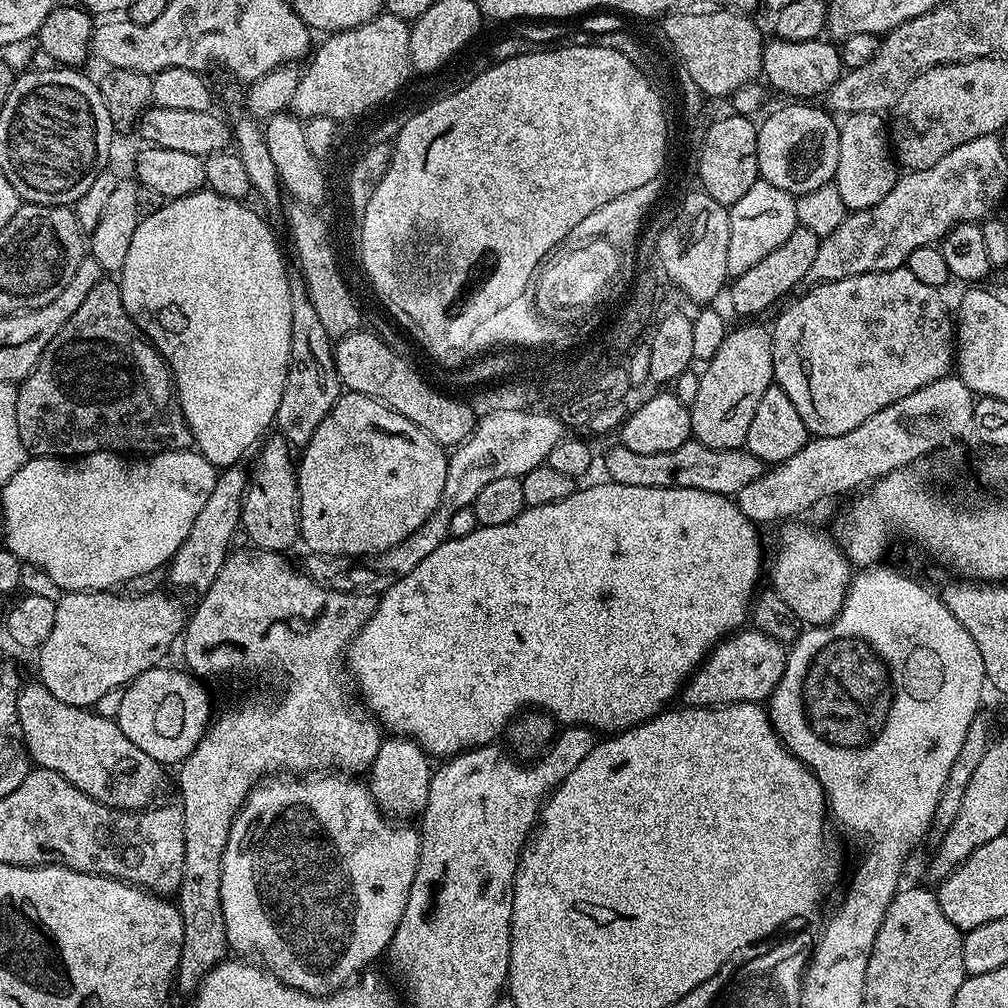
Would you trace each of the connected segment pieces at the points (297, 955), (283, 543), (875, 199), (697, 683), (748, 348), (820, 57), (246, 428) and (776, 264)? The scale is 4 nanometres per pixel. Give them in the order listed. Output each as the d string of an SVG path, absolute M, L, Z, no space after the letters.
M308 774L303 778L268 778L256 785L252 793L248 795L248 801L240 807L238 814L232 819L230 834L226 838L226 846L222 854L222 874L220 875L220 901L222 902L222 918L226 922L226 938L228 947L233 953L248 954L244 952L257 952L259 963L272 972L286 986L294 990L302 990L311 996L328 996L349 983L357 974L363 973L369 967L371 960L378 956L383 957L388 950L388 944L394 938L394 930L398 930L398 922L402 922L402 910L406 910L406 898L410 898L410 886L414 886L414 874L418 870L418 858L420 857L420 833L415 827L407 828L407 823L393 822L380 811L380 807L374 802L372 792L368 789L363 779L353 778L348 774Z
M269 435L263 444L259 449L260 457L252 472L250 468L247 477L248 488L244 491L240 511L240 528L244 529L255 547L284 554L289 551L287 548L294 547L300 540L300 491L296 481L298 468L294 456L288 453L290 445L283 436Z
M849 112L839 121L840 145L834 183L845 209L872 208L890 194L898 179L898 165L890 143L890 128L879 112Z
M737 630L731 636L725 636L688 677L682 689L683 703L694 708L714 708L767 701L786 670L787 661L785 645L765 632Z
M744 322L741 328L729 330L718 354L707 360L700 372L698 394L690 405L692 436L714 450L734 450L747 445L754 410L758 410L758 401L774 382L771 331L754 323L758 322Z
M772 38L764 45L763 79L769 89L777 88L782 95L788 96L784 98L823 97L840 81L844 71L845 66L840 60L839 47L824 38L808 41L784 41Z
M201 190L177 200L165 202L154 214L141 219L140 224L134 230L134 239L130 241L130 250L126 254L124 268L118 274L126 314L140 327L146 339L163 356L168 369L172 372L176 396L180 399L180 409L186 418L189 430L192 431L195 447L200 455L205 456L220 470L239 465L240 459L252 447L255 449L261 437L273 427L278 414L278 402L282 402L282 386L286 382L290 358L290 322L288 321L290 318L290 286L288 285L290 273L284 265L284 256L280 253L280 244L276 241L271 226L254 209L247 208L246 205L247 203L231 200L230 197L211 190Z
M797 226L794 234L790 234L786 242L782 242L782 246L770 250L770 254L766 254L766 258L760 259L750 270L746 270L746 274L735 277L731 281L726 292L726 300L728 296L733 310L738 315L744 316L740 318L754 318L757 317L754 315L766 311L767 308L775 309L781 303L779 300L791 288L801 287L804 284L807 271L813 265L814 258L818 256L820 241L821 237L816 236L814 231Z

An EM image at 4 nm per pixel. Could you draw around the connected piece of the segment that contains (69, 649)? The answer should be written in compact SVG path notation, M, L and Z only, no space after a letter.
M116 590L106 592L64 592L59 599L56 600L56 609L54 610L54 627L50 629L50 635L46 637L46 642L38 649L40 656L40 676L39 683L46 686L46 690L50 690L50 694L54 694L54 698L58 698L62 702L66 702L75 708L92 708L102 694L109 693L115 688L124 688L132 683L134 678L138 678L138 674L142 674L146 670L155 668L165 663L164 655L168 652L168 647L172 643L181 639L184 625L186 623L186 608L179 604L172 596L167 596L164 590L159 590L154 593L146 594L145 597L130 598L125 594L121 594Z

